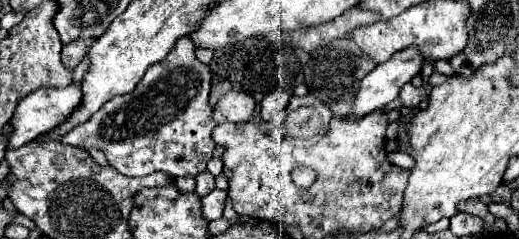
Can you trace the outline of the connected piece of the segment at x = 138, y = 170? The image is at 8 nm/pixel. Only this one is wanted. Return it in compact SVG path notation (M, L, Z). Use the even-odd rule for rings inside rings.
M182 36L162 62L146 70L142 82L130 94L106 102L90 122L76 126L60 142L86 150L102 150L110 166L124 176L148 176L164 170L176 178L194 178L206 170L216 148L212 140L216 122L208 104L210 78L210 68L196 58L190 38Z

